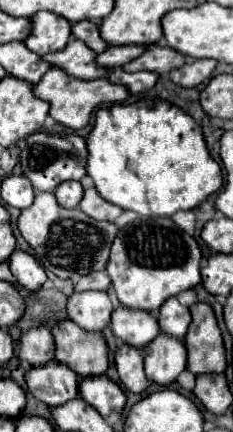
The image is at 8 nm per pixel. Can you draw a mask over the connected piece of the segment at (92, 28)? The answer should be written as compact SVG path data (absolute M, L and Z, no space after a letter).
M78 21L72 25L72 35L80 41L84 41L92 51L102 53L106 49L104 41L100 41L100 31L98 25L92 21Z

